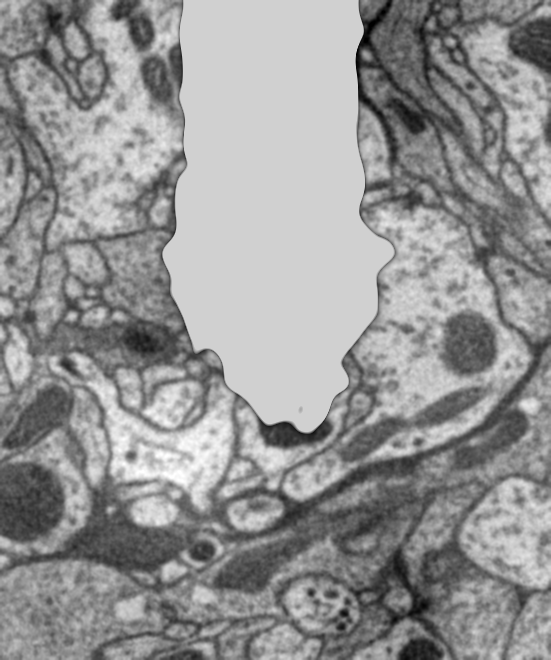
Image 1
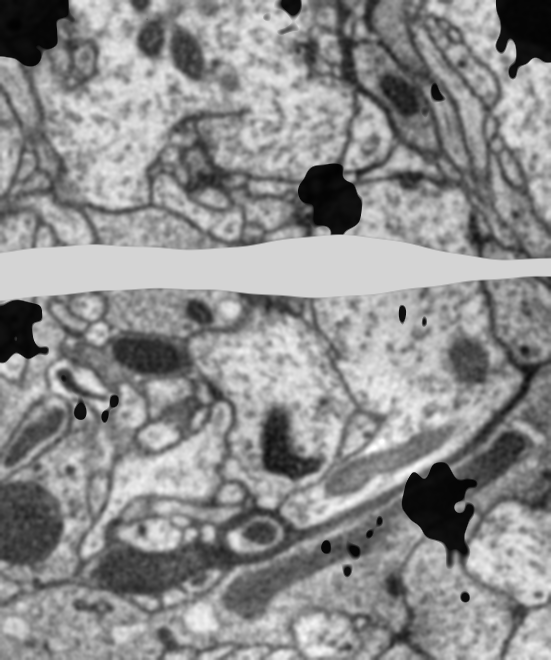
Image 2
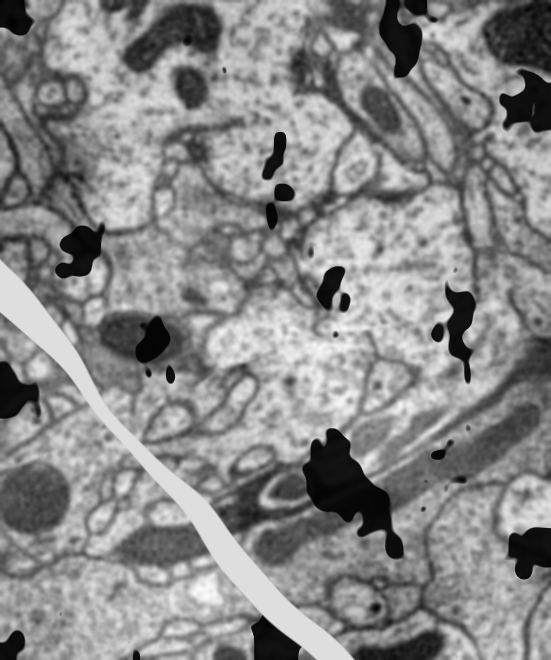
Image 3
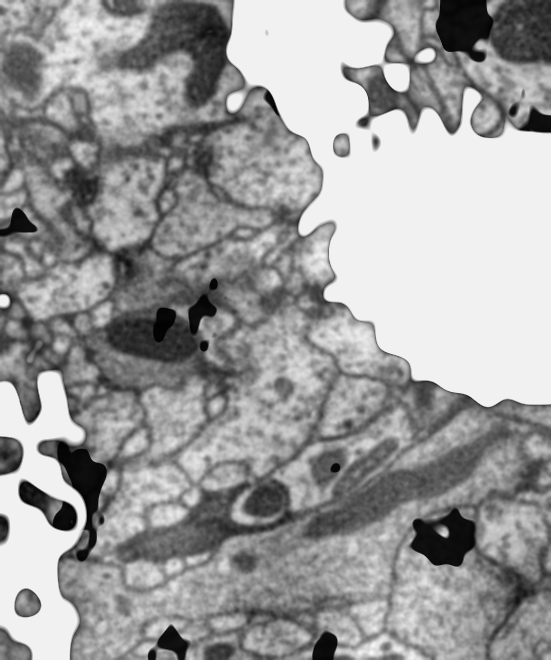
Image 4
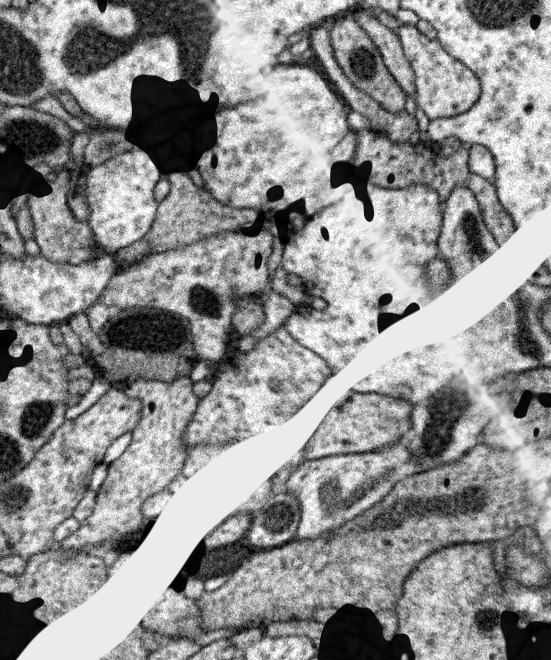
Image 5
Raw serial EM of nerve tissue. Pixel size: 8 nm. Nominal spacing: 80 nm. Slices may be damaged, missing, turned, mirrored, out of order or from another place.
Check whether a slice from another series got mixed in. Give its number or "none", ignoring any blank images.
none

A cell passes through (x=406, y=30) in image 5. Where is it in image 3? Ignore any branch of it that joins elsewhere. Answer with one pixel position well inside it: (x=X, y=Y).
(x=472, y=111)

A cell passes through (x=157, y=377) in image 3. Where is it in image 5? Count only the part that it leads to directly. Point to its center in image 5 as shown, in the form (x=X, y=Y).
(x=154, y=457)

